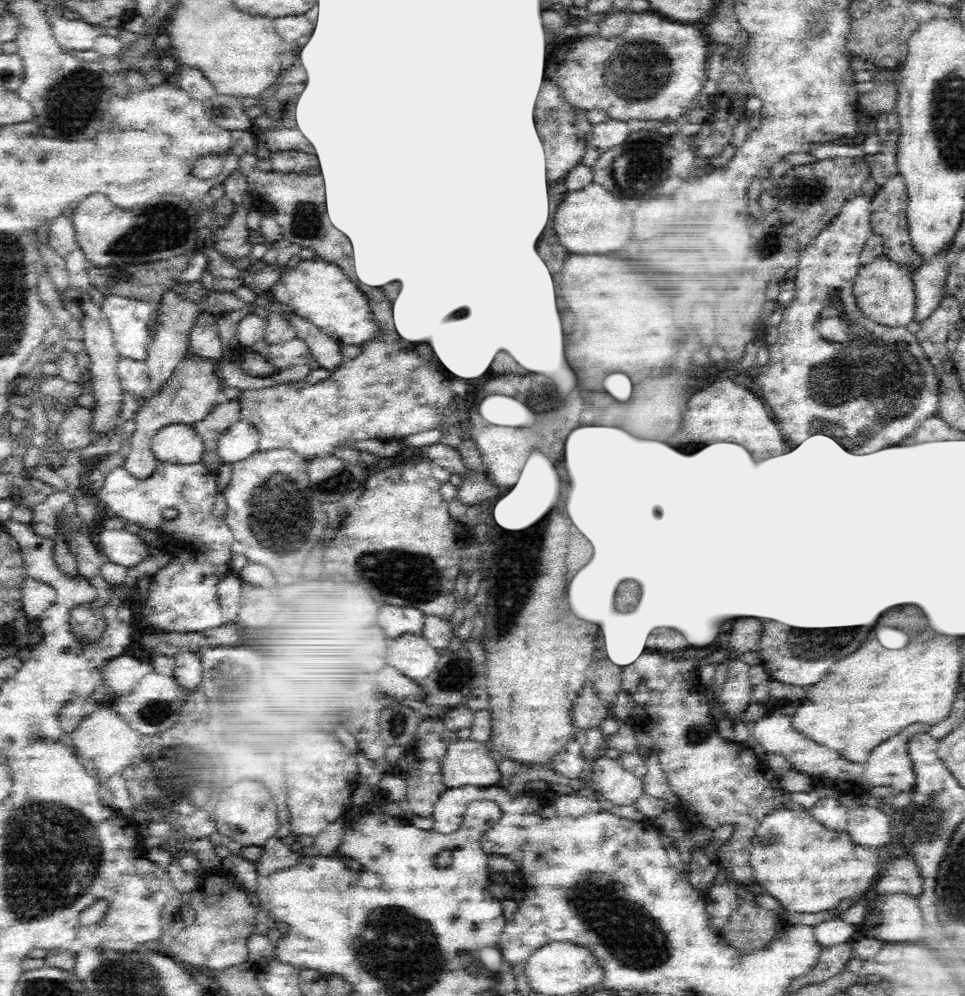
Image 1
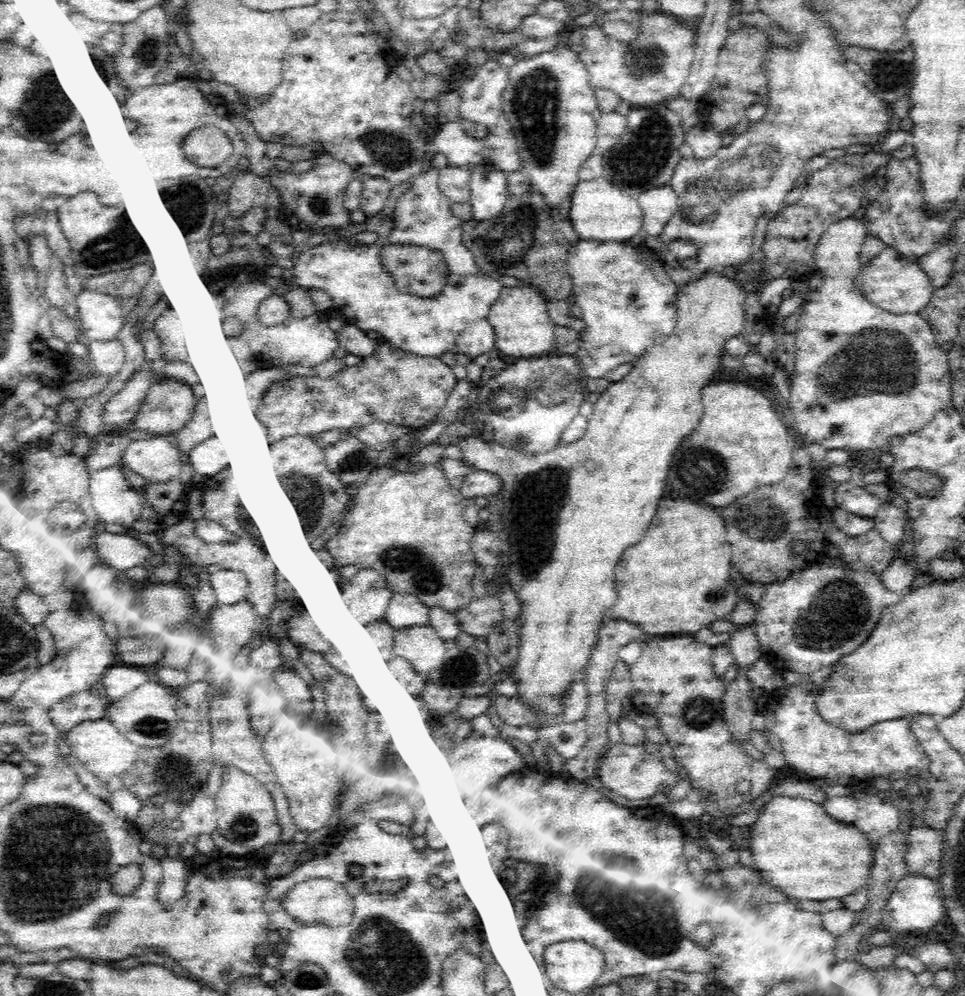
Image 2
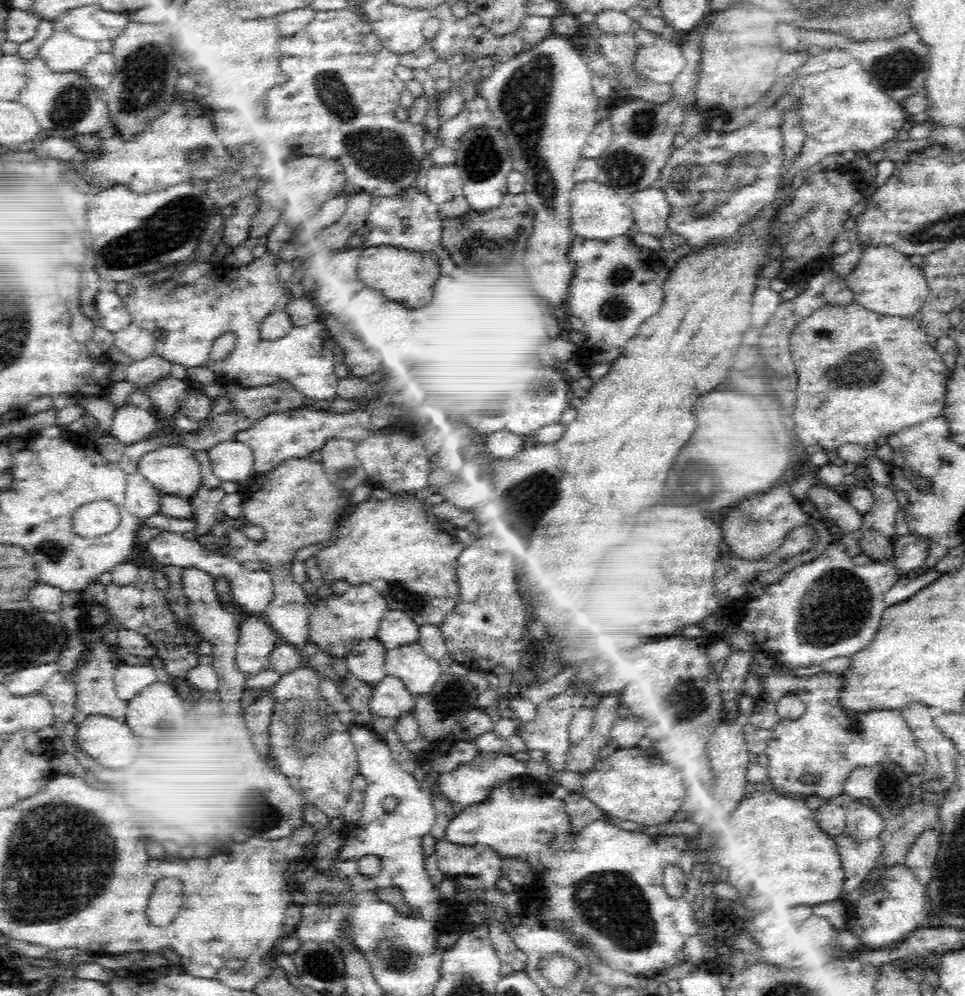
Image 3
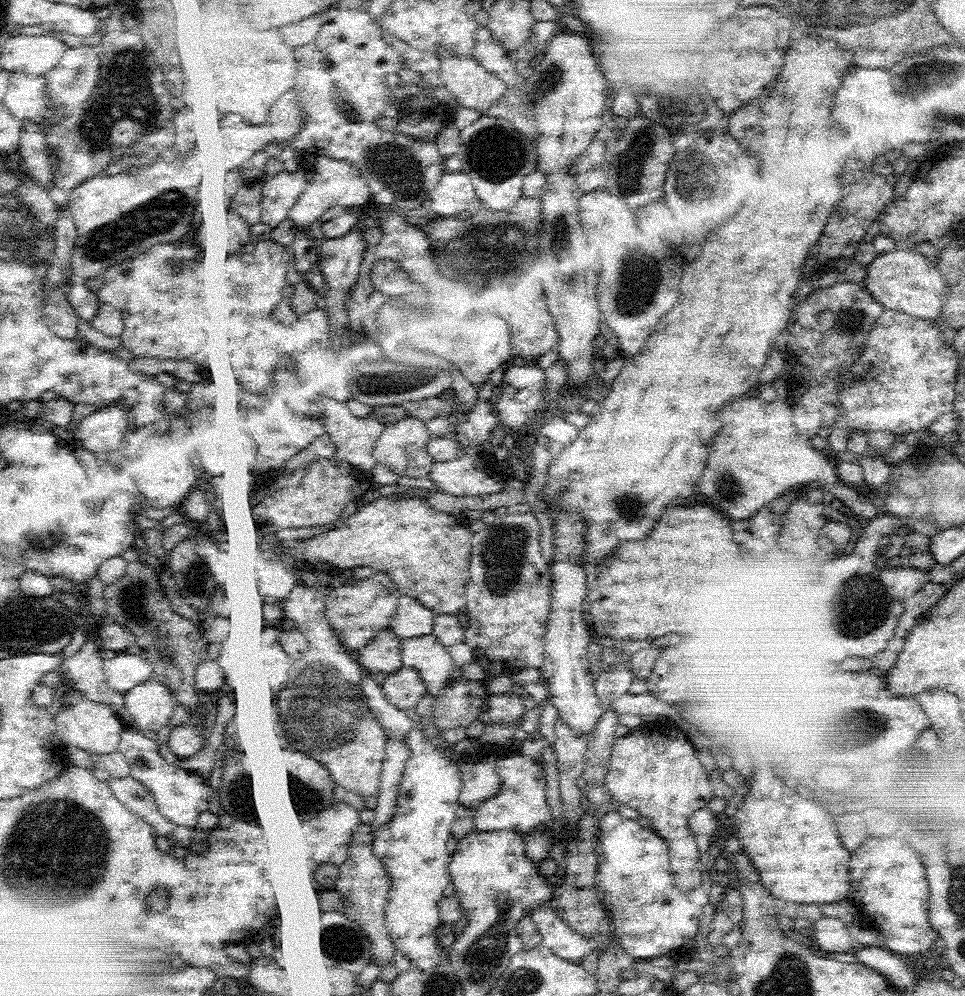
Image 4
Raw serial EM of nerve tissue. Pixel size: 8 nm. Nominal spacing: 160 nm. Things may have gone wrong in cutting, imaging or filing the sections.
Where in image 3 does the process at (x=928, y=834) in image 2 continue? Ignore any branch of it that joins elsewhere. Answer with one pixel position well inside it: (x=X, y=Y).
(x=923, y=855)

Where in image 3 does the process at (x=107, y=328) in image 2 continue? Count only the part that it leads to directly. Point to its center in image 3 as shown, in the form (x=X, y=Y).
(x=112, y=314)

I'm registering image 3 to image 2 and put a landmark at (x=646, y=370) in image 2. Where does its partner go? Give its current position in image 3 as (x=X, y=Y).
(x=636, y=373)

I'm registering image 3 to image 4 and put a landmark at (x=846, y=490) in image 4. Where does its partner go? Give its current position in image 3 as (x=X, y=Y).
(x=824, y=489)

